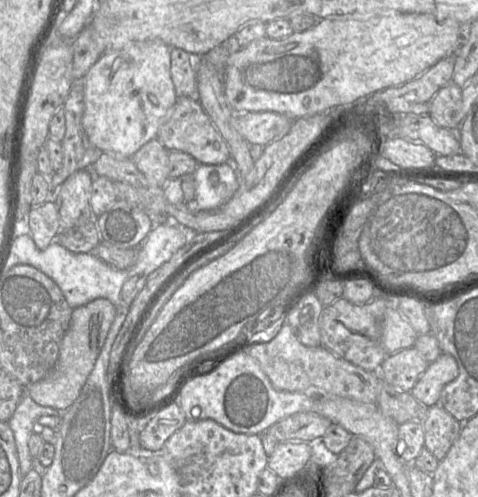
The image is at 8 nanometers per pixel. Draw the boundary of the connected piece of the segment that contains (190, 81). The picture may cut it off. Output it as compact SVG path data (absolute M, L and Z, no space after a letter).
M171 47L171 78L177 97L196 98L195 58L185 50Z

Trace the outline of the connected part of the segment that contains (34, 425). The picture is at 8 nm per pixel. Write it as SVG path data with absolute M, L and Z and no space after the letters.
M24 388L24 393L7 422L14 434L21 479L32 469L33 457L29 452L28 441L33 433L41 433L41 427L44 426L39 425L37 420L44 415L59 416L61 412L37 404Z

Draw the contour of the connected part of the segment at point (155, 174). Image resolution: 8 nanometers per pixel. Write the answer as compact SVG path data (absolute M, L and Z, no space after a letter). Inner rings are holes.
M155 138L143 145L132 156L132 160L150 184L164 187L170 179L168 154L169 151Z

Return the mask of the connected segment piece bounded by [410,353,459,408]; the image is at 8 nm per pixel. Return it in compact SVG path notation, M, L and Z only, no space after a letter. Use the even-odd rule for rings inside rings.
M442 353L431 362L411 390L414 398L426 408L439 404L445 385L455 380L459 369L454 357Z

